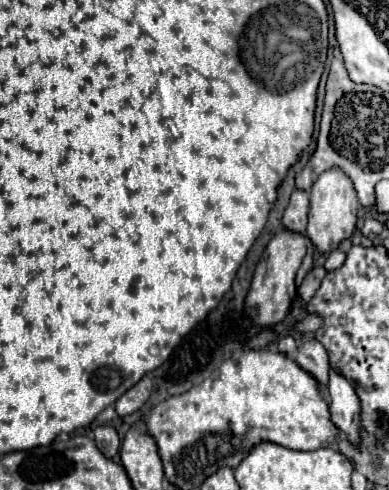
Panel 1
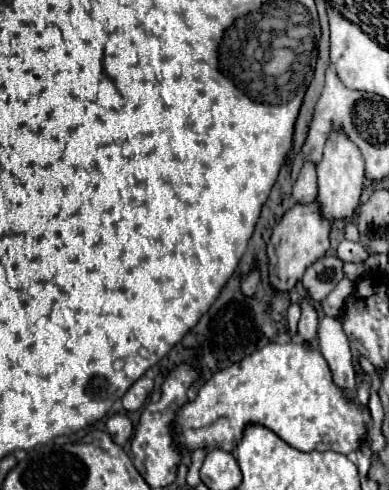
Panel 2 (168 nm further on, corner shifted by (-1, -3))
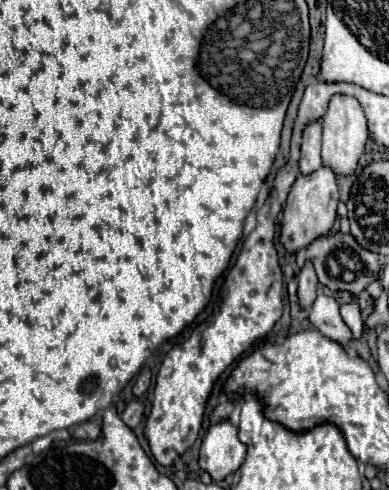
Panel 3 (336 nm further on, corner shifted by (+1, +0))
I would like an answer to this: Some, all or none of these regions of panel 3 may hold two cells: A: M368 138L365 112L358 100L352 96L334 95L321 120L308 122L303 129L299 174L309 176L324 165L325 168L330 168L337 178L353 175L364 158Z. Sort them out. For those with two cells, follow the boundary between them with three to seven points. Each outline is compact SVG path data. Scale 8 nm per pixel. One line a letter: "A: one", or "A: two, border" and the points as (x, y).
A: two, border (320, 120), (320, 157), (322, 164)

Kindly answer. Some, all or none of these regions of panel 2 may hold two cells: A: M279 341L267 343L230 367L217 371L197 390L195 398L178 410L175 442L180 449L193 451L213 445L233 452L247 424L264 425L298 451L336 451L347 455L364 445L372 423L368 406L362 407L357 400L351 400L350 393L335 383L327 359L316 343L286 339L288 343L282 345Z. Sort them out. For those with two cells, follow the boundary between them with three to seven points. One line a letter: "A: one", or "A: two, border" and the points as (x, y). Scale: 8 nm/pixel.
A: one

